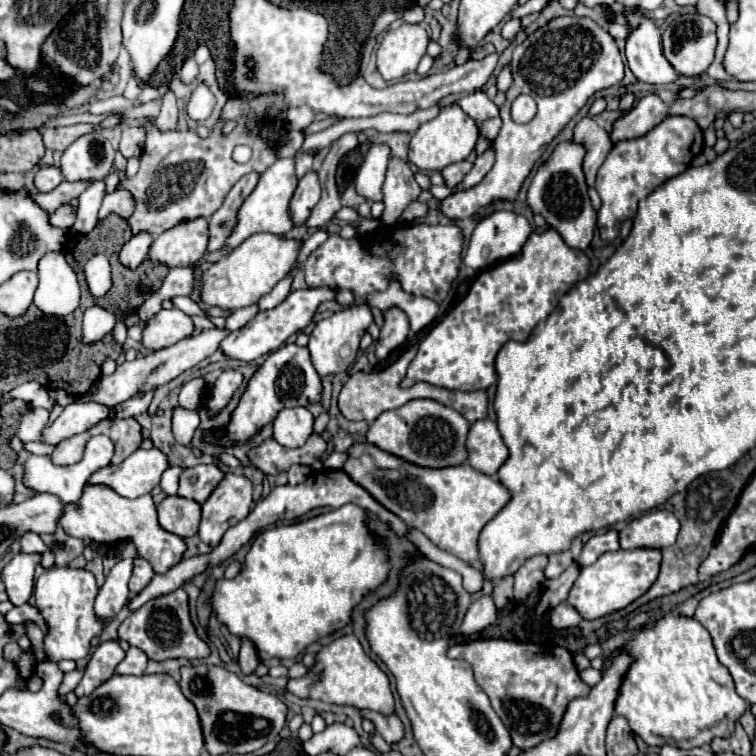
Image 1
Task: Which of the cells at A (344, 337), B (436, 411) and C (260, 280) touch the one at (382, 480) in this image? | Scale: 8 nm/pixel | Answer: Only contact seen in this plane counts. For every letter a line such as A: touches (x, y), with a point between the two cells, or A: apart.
A: apart
B: touches (411, 462)
C: apart

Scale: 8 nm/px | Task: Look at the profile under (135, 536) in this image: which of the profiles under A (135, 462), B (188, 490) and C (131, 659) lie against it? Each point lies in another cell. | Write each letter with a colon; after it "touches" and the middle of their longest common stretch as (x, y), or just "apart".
A: touches (116, 491)
B: apart
C: apart

